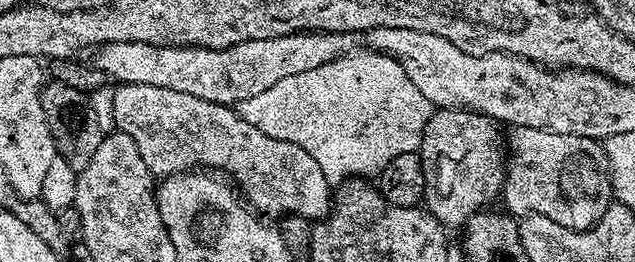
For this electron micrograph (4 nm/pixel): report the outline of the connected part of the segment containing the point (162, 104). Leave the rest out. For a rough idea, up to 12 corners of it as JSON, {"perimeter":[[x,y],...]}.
{"perimeter":[[120,84],[113,125],[153,177],[219,170],[265,217],[319,222],[334,192],[235,107]]}

